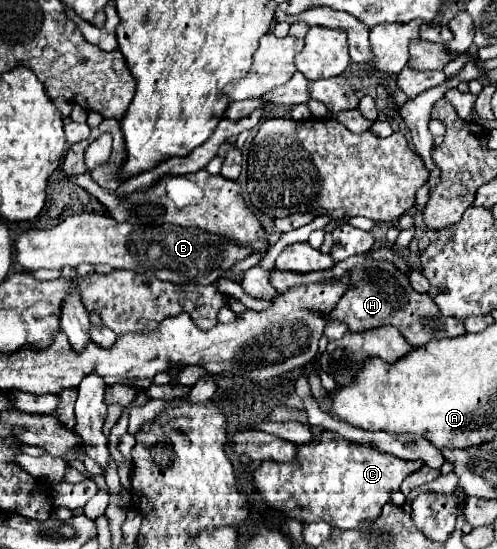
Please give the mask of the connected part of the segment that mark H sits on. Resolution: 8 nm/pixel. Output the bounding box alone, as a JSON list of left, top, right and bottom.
[270,252,466,348]

